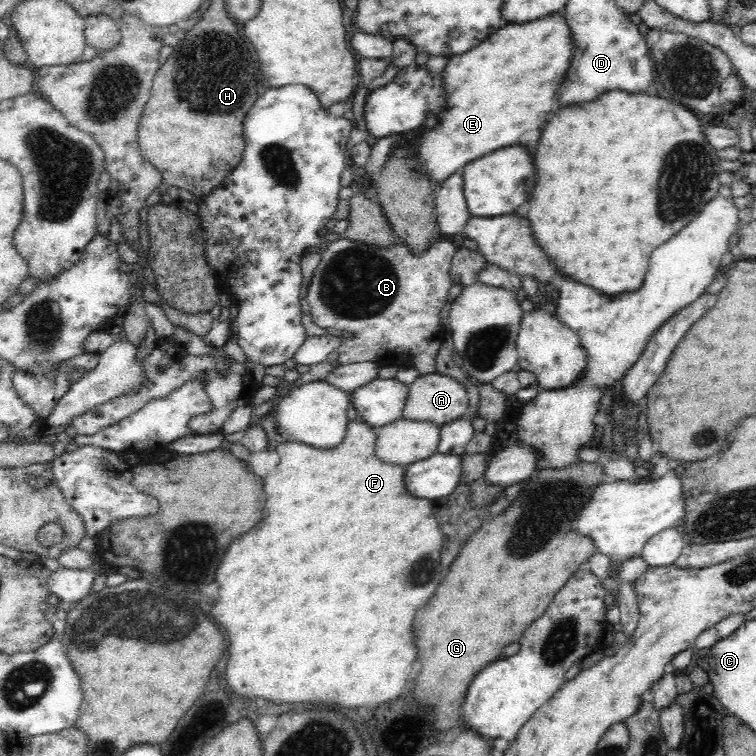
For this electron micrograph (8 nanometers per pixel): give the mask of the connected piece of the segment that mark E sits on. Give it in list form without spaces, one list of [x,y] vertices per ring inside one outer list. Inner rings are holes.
[[[562,10],[525,23],[508,23],[472,50],[449,57],[448,65],[442,72],[442,87],[447,96],[444,97],[440,130],[428,130],[424,140],[420,140],[414,148],[418,168],[428,172],[428,178],[432,178],[436,184],[462,170],[471,160],[499,148],[518,144],[520,134],[540,128],[550,118],[554,104],[558,104],[556,94],[566,80],[566,68],[570,68],[570,56],[574,54],[575,38]]]

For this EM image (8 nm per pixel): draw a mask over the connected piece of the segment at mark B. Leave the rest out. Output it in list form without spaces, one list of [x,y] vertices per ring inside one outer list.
[[[342,236],[320,252],[320,262],[307,290],[306,300],[312,320],[322,328],[336,328],[356,334],[356,338],[346,338],[344,344],[340,344],[338,366],[372,361],[380,366],[414,366],[420,374],[434,373],[435,354],[444,342],[440,312],[446,303],[446,294],[453,285],[449,268],[457,249],[458,246],[452,240],[442,237],[430,243],[425,251],[416,253],[406,245],[394,244],[390,248],[376,248]]]

